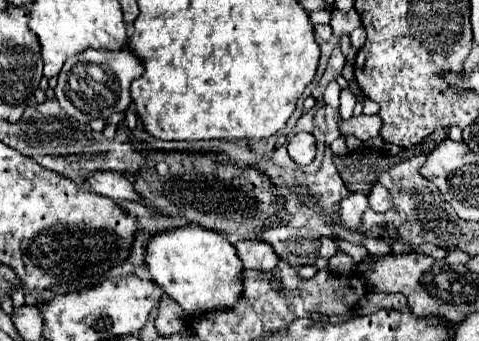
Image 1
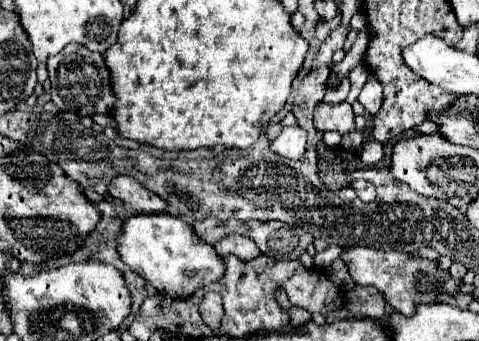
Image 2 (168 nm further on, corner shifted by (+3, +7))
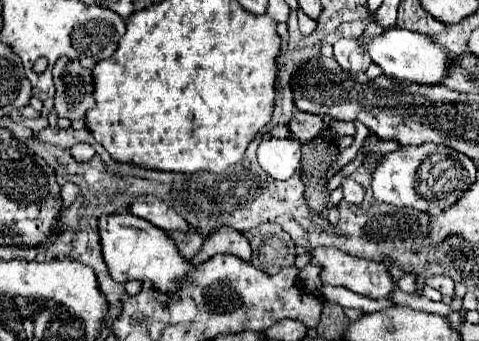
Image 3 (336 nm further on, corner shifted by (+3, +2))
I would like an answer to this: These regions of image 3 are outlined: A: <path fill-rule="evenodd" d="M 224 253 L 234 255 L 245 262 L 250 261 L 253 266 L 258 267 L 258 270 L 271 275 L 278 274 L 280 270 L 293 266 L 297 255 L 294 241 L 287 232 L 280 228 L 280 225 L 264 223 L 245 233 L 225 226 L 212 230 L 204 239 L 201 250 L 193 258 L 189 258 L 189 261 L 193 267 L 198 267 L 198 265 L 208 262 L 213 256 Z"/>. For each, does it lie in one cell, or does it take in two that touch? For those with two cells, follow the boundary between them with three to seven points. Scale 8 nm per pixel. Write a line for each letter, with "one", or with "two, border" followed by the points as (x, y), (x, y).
A: two, border (245, 233), (244, 235), (247, 238), (251, 252), (250, 260)

